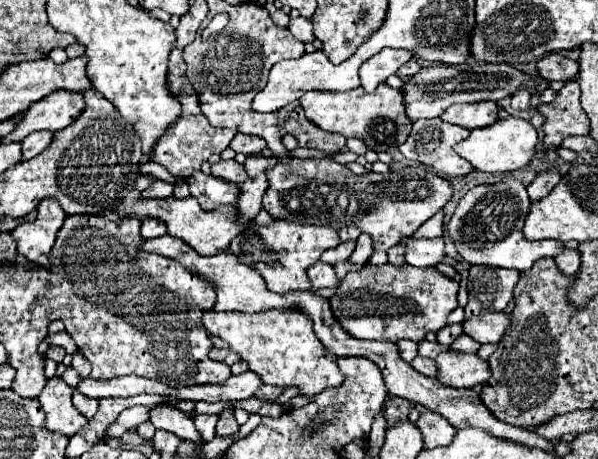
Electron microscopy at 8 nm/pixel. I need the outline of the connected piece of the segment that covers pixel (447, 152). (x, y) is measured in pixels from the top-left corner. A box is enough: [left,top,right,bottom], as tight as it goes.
[399,118,475,178]

